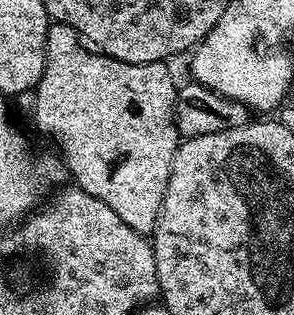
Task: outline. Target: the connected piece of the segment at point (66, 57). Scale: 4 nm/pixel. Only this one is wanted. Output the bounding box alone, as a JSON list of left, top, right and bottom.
[31,23,179,234]

